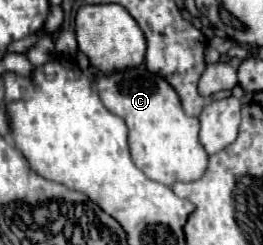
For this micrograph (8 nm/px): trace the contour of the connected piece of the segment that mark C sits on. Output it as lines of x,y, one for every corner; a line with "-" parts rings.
145,66
101,76
97,92
103,106
121,116
129,128
129,150
137,168
141,168
151,180
171,186
173,182
197,180
207,168
207,152
199,144
199,120
187,116
181,108
177,92
157,74
151,74

